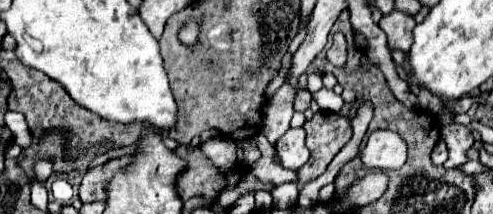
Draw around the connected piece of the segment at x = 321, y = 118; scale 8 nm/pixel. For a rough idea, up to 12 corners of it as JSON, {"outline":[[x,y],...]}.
{"outline":[[321,110],[303,124],[311,158],[300,188],[322,175],[351,138],[349,120]]}

